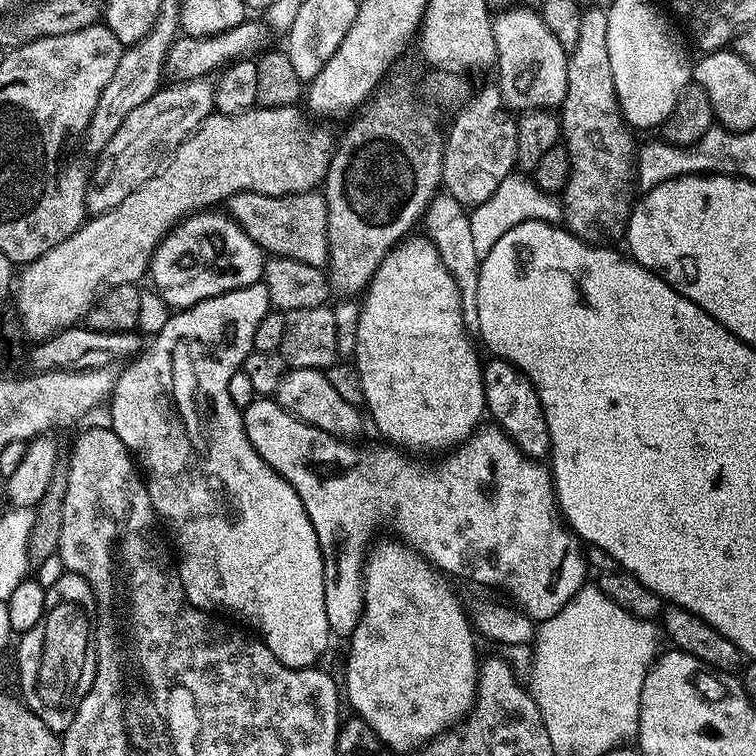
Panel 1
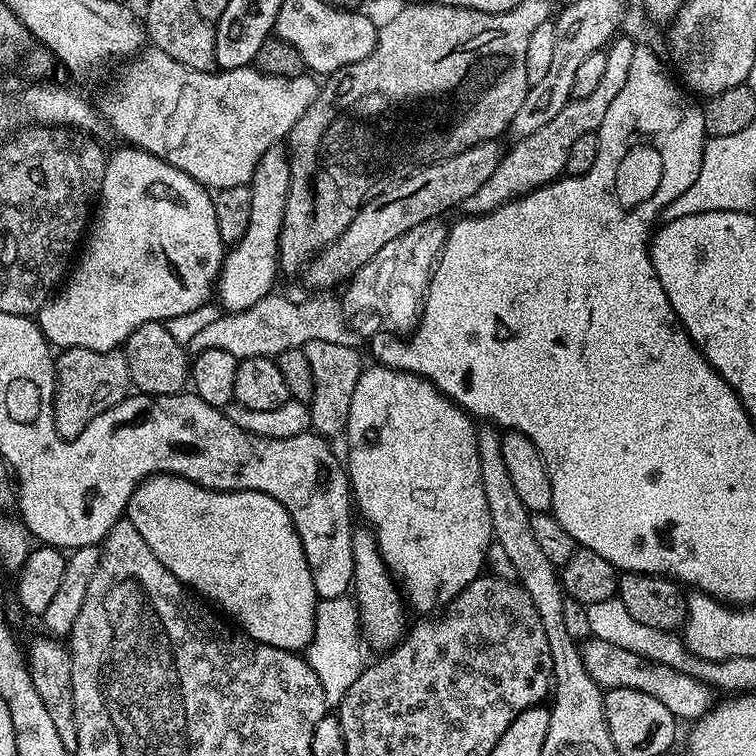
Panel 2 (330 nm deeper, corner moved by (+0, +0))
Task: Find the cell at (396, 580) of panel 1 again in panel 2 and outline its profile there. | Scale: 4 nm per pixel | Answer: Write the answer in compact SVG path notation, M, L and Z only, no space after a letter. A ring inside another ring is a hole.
M357 527L352 534L352 553L354 554L352 588L356 610L359 613L360 631L367 647L369 644L372 648L391 650L400 643L406 632L406 624L404 628L406 604L388 567L384 564L384 559L380 557L380 546L376 543L375 535L367 527L364 528Z

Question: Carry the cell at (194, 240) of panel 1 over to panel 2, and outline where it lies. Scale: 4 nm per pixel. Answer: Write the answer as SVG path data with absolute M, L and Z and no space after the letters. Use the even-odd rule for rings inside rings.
M135 146L120 147L124 148L118 149L113 156L111 153L107 157L104 165L104 181L100 187L100 195L98 197L98 207L95 209L94 219L91 221L90 231L86 236L86 243L83 245L70 275L67 277L66 283L63 285L63 288L65 287L64 292L57 291L38 313L38 323L40 331L44 333L44 339L48 341L49 345L55 346L60 350L66 348L85 348L86 350L110 352L117 346L123 345L124 341L128 339L129 334L138 326L153 322L168 322L171 316L184 316L187 312L192 312L195 308L202 307L204 299L208 295L210 297L213 295L214 285L219 277L220 268L224 265L226 243L222 238L222 234L219 233L213 193L205 188L204 185L198 183L190 174L170 166L165 160L158 158L150 152L144 152L143 149Z

